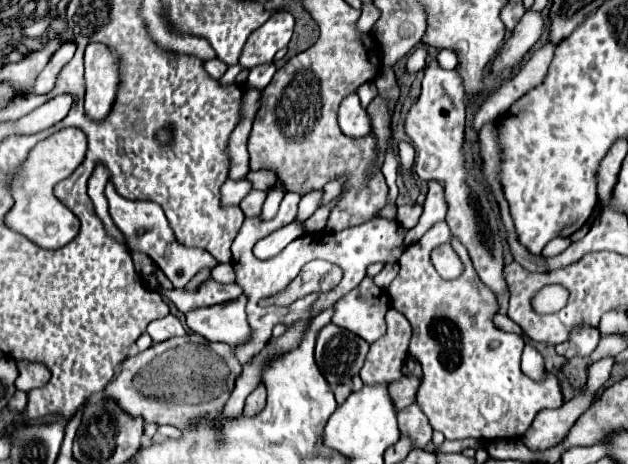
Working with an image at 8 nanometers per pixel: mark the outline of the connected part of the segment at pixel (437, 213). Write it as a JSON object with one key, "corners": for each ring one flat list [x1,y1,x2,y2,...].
{"corners":[[429,182,429,192,427,192,427,200,423,204,423,214,419,218,419,224,411,230,407,230,405,234,405,244,415,244,435,222,445,220,447,214,447,204,443,198,443,188,437,182]]}

